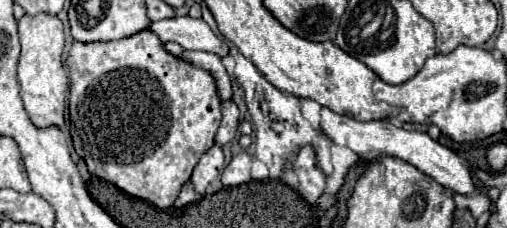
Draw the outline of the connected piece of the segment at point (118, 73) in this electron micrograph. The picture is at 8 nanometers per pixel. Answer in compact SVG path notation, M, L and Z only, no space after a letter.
M150 30L112 42L74 42L66 67L70 80L70 134L76 154L86 162L88 172L112 182L134 198L166 210L176 200L184 182L190 180L202 154L212 148L222 122L212 74L166 52L160 38Z

